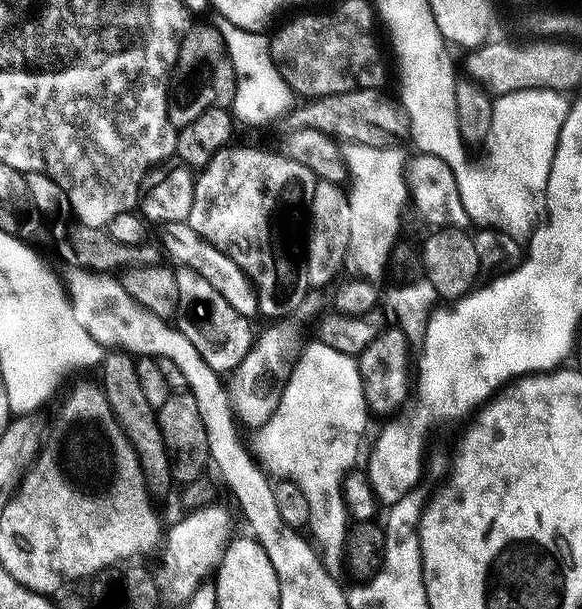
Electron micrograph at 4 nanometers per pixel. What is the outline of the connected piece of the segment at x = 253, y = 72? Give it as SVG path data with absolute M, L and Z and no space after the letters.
M231 24L225 27L224 33L233 70L236 72L235 98L230 105L235 119L241 123L262 124L286 113L296 101L296 95L271 58L270 38L262 32L244 36L243 30Z

